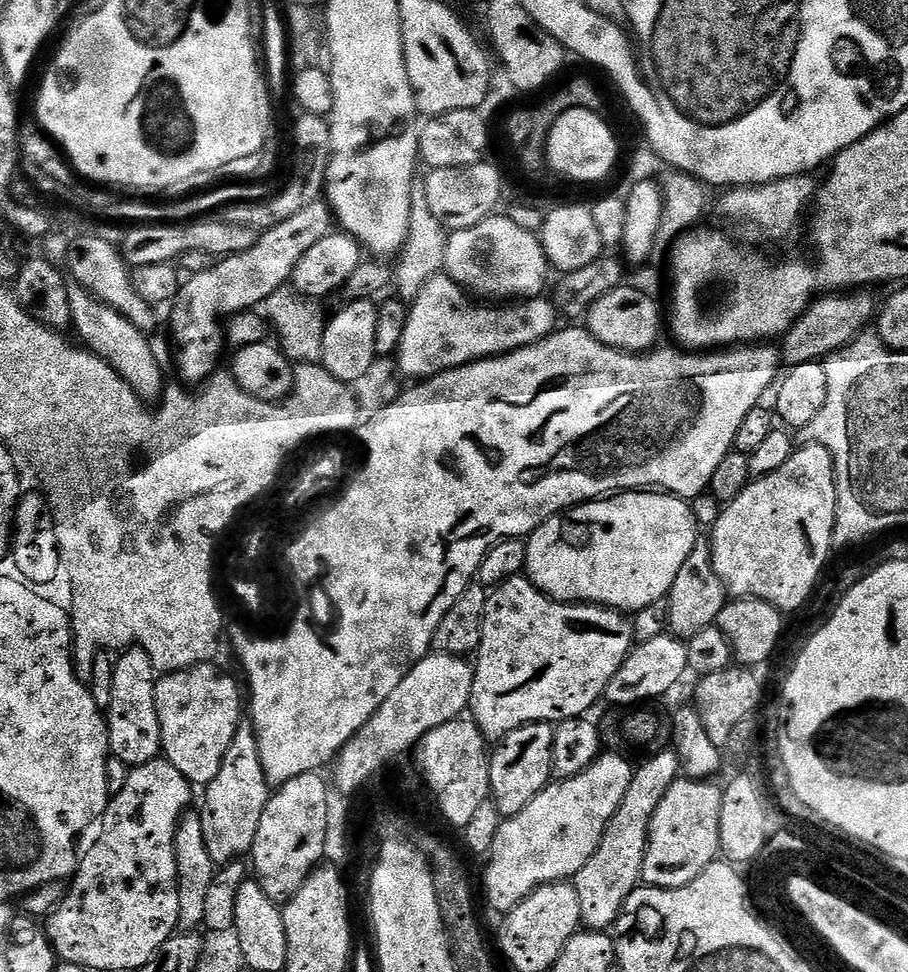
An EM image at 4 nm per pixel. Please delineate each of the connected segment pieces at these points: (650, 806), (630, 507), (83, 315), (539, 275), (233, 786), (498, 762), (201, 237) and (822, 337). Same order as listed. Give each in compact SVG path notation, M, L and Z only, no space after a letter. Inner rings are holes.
M675 750L656 752L641 768L637 767L632 774L632 781L618 806L618 810L610 818L606 830L602 834L599 846L594 850L590 862L582 866L582 870L574 877L578 906L582 906L580 915L583 927L588 930L608 930L620 917L626 898L642 881L642 862L646 858L648 831L654 810L658 810L658 802L666 798L666 790L681 775L680 759Z
M633 490L578 504L559 516L551 516L545 524L540 524L532 531L531 536L527 537L526 575L540 592L544 592L551 600L562 601L563 604L598 604L602 608L614 608L617 612L625 614L641 612L643 608L650 606L650 602L658 602L667 597L668 591L674 586L674 578L678 578L678 570L682 570L682 562L686 562L690 550L694 550L694 542L698 539L696 516L688 508L691 508L689 501L659 490Z
M69 283L68 294L71 327L76 328L77 334L80 335L79 343L87 351L93 352L95 356L102 358L109 366L116 369L117 374L135 390L141 400L159 401L166 387L166 381L164 381L164 372L160 369L160 360L156 357L151 342L144 337L145 333L110 305L101 304L82 285Z
M493 214L477 225L449 235L443 271L473 297L488 302L519 302L543 293L540 291L548 280L550 265L537 233L521 230L507 214Z
M241 723L234 742L230 742L230 750L226 750L226 758L222 758L218 778L206 786L205 792L208 793L204 796L204 809L200 808L198 813L210 858L216 866L223 866L247 857L254 846L258 822L262 822L262 810L266 810L270 795L270 785L262 770L256 732L251 723Z
M548 722L524 724L518 730L499 741L500 748L490 756L490 793L491 803L495 804L501 817L507 818L526 810L530 802L543 788L548 787L553 779L552 774L552 743L553 725Z
M200 218L195 222L184 222L173 226L168 222L152 222L147 226L136 226L123 239L122 251L124 260L129 269L142 266L158 266L179 261L180 256L188 251L204 251L206 254L216 255L219 258L237 256L250 246L256 244L257 229L246 226L234 226L222 218Z
M869 291L832 292L817 297L785 333L784 344L780 346L781 363L788 368L813 363L851 343L865 329L864 324L876 310L876 305L866 292Z

